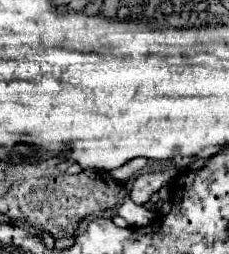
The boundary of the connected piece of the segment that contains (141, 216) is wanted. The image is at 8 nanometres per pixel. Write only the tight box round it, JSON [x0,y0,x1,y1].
[117,200,155,228]

